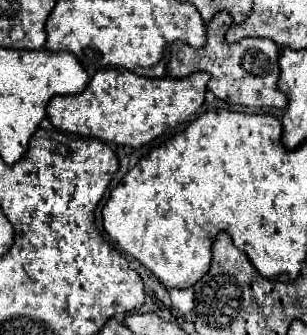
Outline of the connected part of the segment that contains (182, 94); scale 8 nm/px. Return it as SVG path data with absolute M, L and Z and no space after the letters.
M101 69L93 75L83 93L57 95L47 105L53 127L79 137L101 139L105 143L143 147L167 129L185 123L203 103L209 73L197 71L183 79L139 77L127 69Z

